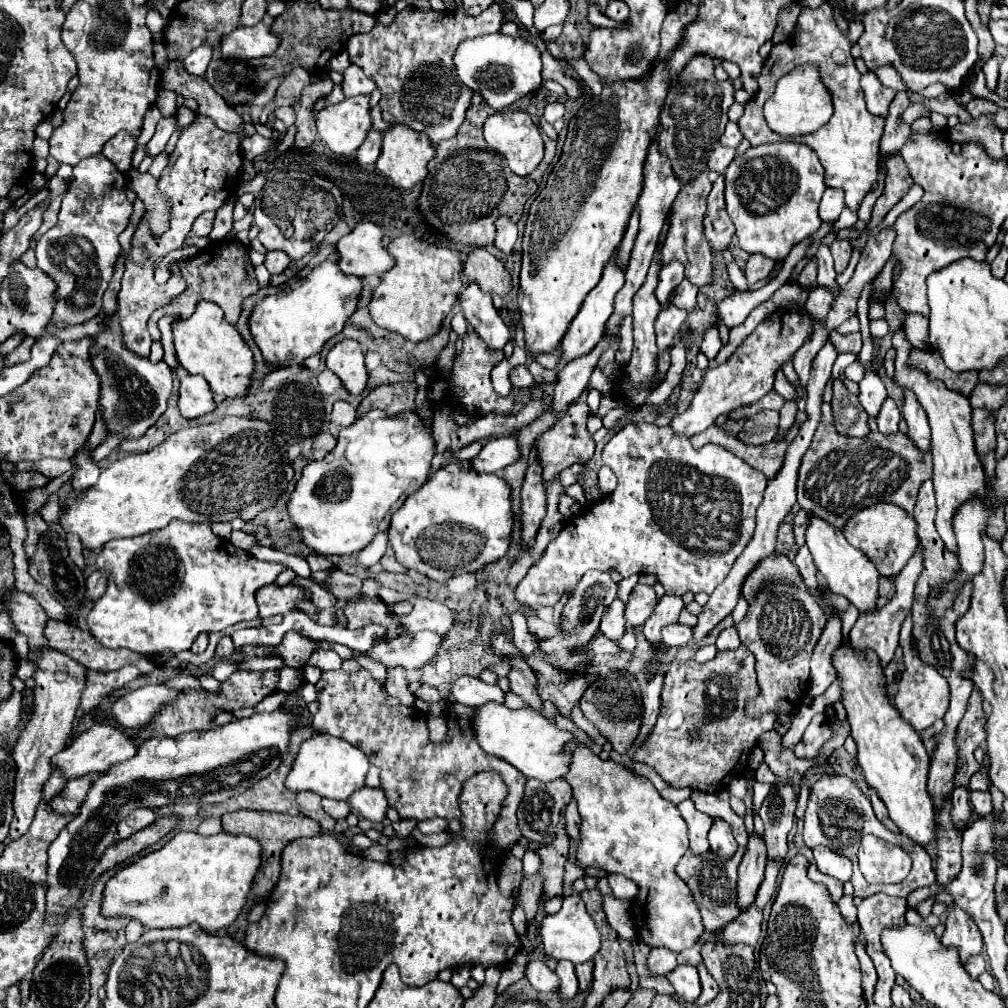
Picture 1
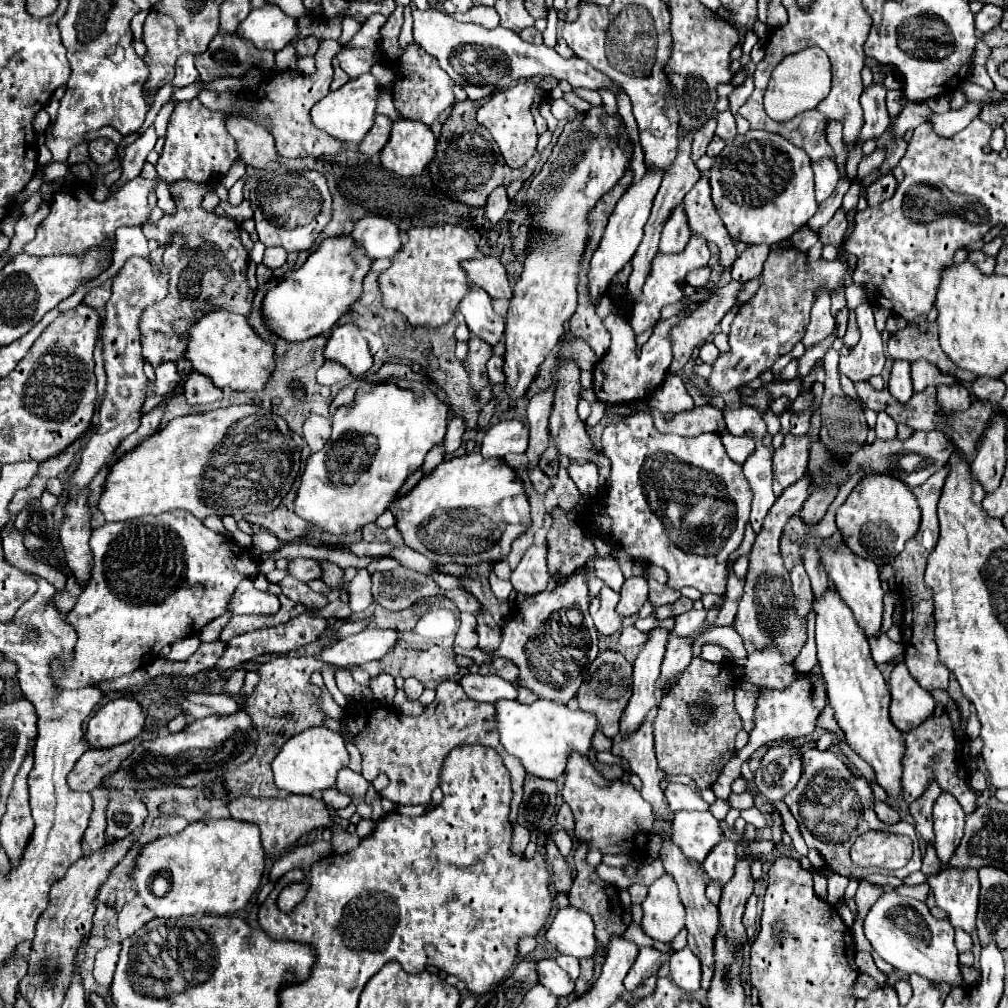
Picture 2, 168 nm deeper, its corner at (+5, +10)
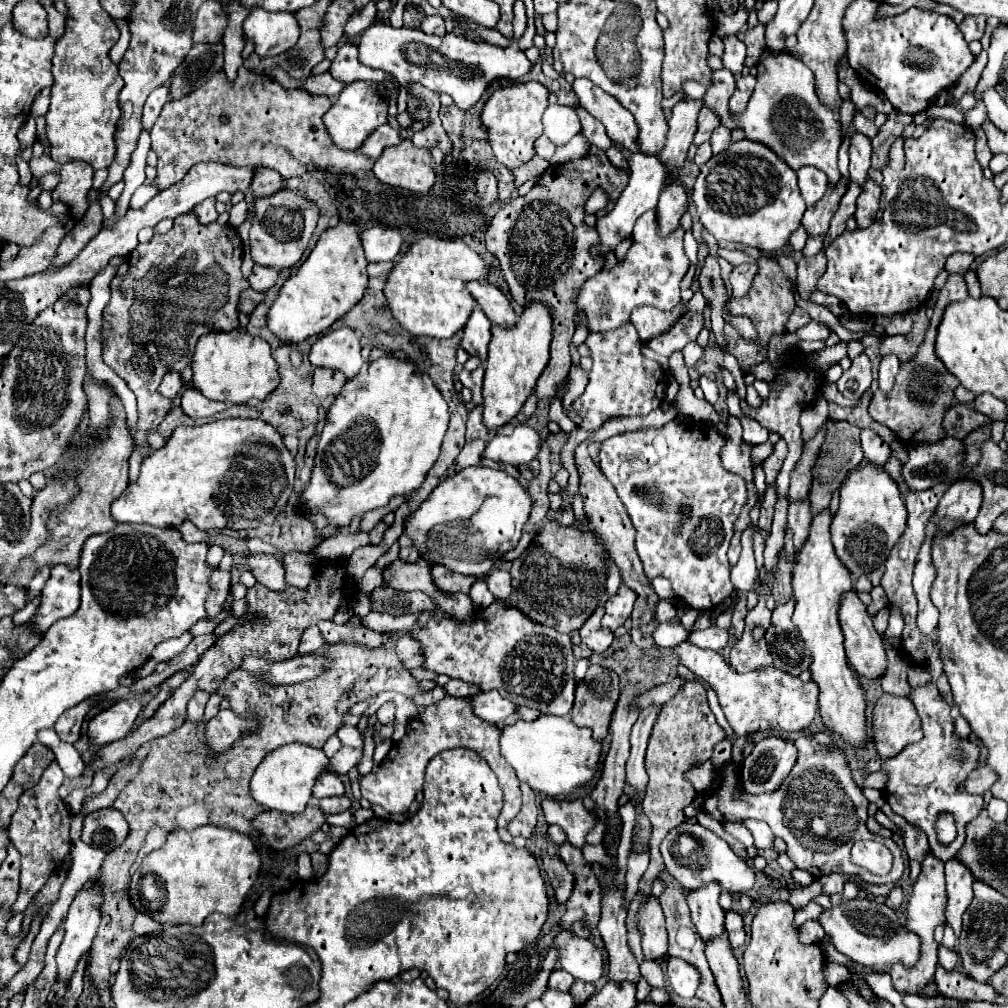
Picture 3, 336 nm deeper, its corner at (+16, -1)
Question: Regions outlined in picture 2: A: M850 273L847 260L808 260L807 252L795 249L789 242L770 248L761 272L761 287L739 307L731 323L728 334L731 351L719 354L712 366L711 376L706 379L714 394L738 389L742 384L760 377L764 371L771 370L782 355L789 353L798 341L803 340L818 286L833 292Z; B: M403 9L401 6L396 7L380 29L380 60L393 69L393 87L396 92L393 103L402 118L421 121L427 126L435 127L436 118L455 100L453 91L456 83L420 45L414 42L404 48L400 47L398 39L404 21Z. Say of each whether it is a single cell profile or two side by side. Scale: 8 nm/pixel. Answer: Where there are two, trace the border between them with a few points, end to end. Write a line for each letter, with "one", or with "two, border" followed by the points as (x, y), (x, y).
A: one
B: one

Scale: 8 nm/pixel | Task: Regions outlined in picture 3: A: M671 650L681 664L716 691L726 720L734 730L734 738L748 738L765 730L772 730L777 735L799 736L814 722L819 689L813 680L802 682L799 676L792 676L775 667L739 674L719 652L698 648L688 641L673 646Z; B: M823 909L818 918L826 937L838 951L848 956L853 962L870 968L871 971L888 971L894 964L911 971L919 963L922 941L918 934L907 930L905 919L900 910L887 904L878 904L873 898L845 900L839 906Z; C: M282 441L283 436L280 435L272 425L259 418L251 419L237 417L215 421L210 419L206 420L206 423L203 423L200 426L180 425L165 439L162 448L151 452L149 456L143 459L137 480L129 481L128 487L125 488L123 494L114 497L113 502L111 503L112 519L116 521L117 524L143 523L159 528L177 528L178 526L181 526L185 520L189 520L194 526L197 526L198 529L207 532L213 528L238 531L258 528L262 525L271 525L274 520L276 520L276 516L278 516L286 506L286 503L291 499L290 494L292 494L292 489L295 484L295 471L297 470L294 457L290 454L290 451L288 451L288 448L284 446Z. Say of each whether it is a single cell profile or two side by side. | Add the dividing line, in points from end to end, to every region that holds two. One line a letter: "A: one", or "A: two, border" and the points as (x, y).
A: one
B: one
C: one

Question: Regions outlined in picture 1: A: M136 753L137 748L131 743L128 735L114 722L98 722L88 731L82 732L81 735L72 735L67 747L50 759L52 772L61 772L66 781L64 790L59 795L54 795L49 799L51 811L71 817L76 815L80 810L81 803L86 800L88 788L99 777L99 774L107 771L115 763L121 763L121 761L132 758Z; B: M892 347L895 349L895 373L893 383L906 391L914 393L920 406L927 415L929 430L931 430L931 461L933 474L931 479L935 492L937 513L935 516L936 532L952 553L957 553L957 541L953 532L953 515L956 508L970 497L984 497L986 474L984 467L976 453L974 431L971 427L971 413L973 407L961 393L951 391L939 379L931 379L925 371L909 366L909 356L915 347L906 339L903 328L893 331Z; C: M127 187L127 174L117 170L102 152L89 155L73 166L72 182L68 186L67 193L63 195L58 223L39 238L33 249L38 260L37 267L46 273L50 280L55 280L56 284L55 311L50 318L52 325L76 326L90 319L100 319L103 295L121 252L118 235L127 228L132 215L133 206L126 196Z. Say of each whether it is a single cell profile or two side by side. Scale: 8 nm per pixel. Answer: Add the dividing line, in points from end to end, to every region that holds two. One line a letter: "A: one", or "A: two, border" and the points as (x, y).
A: two, border (98, 774), (85, 774), (66, 782)
B: one
C: one

